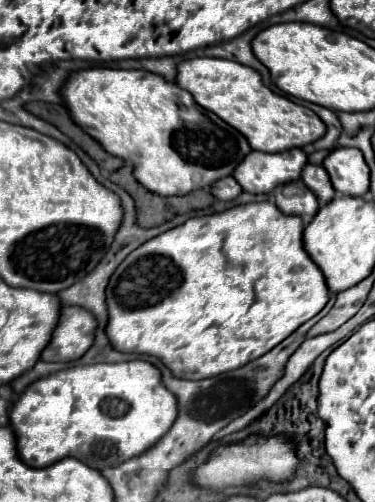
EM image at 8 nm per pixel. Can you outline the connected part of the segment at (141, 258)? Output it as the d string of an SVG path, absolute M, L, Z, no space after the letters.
M253 202L253 204L241 204L235 208L229 208L229 210L219 212L219 214L189 218L185 224L175 226L173 230L167 230L165 234L159 234L159 236L151 238L149 242L141 244L137 250L133 250L133 254L129 254L117 266L117 270L109 278L105 296L107 296L105 302L107 302L107 312L109 312L105 334L115 350L127 352L127 354L135 352L135 354L155 356L171 370L173 376L185 378L185 380L203 380L203 378L219 376L223 372L241 368L247 362L269 352L273 346L277 346L281 340L285 340L289 334L293 334L303 322L313 318L327 304L329 290L327 290L323 272L317 268L317 264L303 250L303 222L301 222L301 218L281 214L281 210L277 210L277 206L271 202Z

